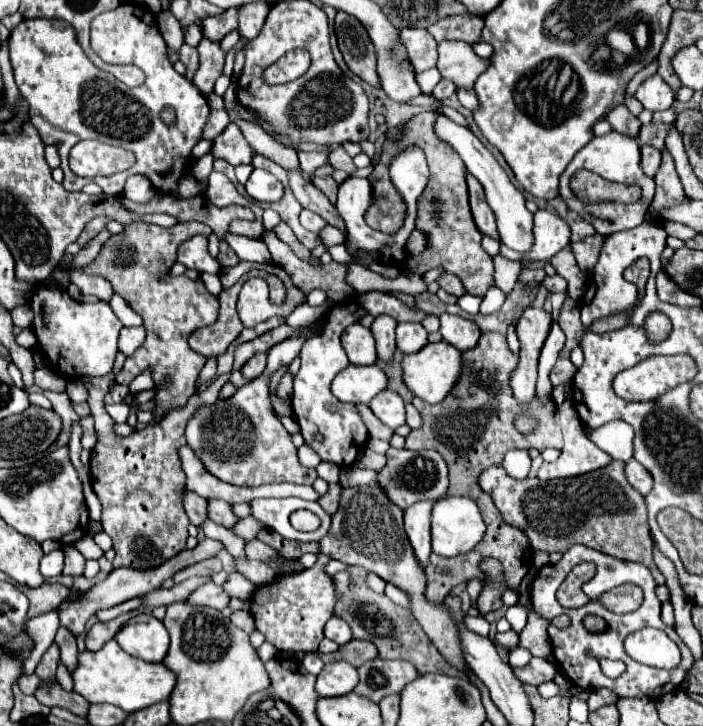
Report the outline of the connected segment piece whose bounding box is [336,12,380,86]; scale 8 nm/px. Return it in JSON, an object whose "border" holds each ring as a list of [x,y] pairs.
{"border":[[[338,12],[336,38],[348,68],[370,86],[380,86],[380,78],[376,72],[376,52],[364,26],[354,16]]]}

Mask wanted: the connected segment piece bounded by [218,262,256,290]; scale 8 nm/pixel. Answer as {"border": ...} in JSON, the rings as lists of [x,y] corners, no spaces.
{"border":[[[240,262],[240,264],[232,266],[232,268],[222,268],[222,270],[218,272],[218,276],[220,276],[220,280],[222,280],[222,288],[228,290],[230,286],[234,286],[234,284],[240,280],[240,276],[246,274],[250,268],[256,268],[256,264],[252,264],[252,262],[242,264],[242,262]]]}

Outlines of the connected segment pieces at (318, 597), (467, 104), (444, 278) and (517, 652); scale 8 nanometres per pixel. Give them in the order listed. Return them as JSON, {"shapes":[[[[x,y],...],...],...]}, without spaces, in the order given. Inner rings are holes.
{"shapes":[[[[320,554],[312,568],[292,574],[278,574],[272,582],[256,586],[250,596],[250,614],[254,616],[256,630],[262,632],[266,642],[276,646],[280,652],[314,652],[324,638],[324,624],[334,616],[338,600],[334,578],[324,570],[328,562],[330,558]]],[[[456,90],[456,96],[458,96],[460,104],[462,104],[464,108],[468,108],[468,110],[474,110],[476,104],[478,104],[474,90]]],[[[442,274],[442,276],[438,278],[438,284],[440,284],[440,288],[444,288],[448,294],[454,294],[454,296],[466,294],[462,282],[460,282],[454,274]]],[[[514,648],[510,650],[510,666],[512,668],[520,668],[520,666],[526,666],[530,662],[532,654],[530,650],[524,650],[524,648]]]]}

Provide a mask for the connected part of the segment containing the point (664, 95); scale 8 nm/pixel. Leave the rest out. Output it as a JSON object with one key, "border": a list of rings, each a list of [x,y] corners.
{"border":[[[654,74],[640,84],[636,98],[642,102],[646,110],[658,112],[658,110],[666,110],[672,106],[674,90],[658,74]]]}

